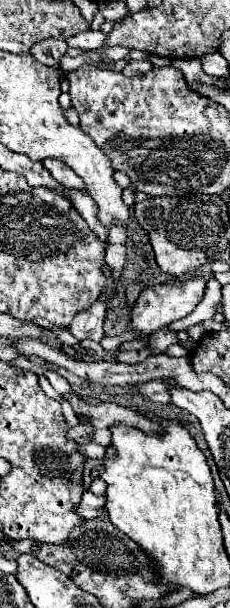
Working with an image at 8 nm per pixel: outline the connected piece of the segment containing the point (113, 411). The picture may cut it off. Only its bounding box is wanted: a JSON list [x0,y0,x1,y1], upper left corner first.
[63,393,161,433]

